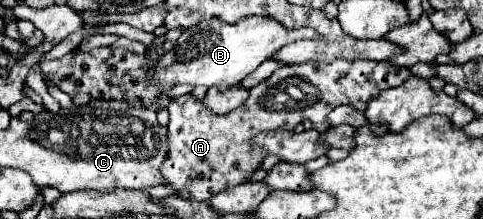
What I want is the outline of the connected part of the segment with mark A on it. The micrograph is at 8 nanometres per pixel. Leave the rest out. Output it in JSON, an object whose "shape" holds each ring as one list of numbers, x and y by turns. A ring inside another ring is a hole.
{"shape":[[337,59,333,63,301,63,301,65,283,65,279,67,267,81,261,81,253,89,249,89,249,97,243,105,233,109,227,115,211,115,201,101,193,99,191,95,181,95,179,99,173,99,169,103,169,151,167,161,163,161,161,177,163,185,177,191,177,197,191,199,191,201,207,201,211,195,221,193,223,189,235,187,243,183,263,161,267,155,259,147,251,147,251,139,261,131,293,131,303,119,309,119,319,133,325,133,331,125,327,121,327,113,339,105,349,105,353,109,363,111,371,99,379,95,379,91,397,87,409,77,407,67,395,67,389,61,345,61]]}

